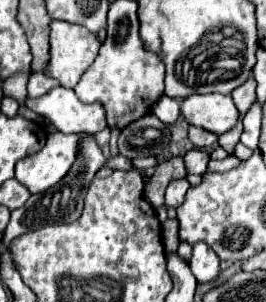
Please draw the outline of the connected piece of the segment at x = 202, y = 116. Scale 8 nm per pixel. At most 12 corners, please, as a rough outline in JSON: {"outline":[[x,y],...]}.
{"outline":[[192,94],[180,102],[188,124],[218,136],[238,120],[232,98]]}

